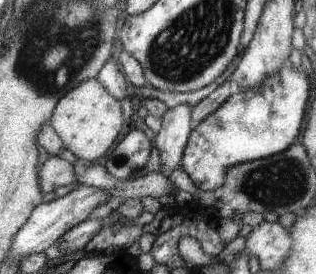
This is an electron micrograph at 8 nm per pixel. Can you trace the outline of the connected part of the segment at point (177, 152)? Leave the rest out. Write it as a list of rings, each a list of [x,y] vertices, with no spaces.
[[[189,104],[178,105],[164,113],[161,129],[154,142],[159,150],[159,172],[166,178],[181,167],[180,161],[189,136],[198,128],[193,125],[191,114],[192,106]]]

